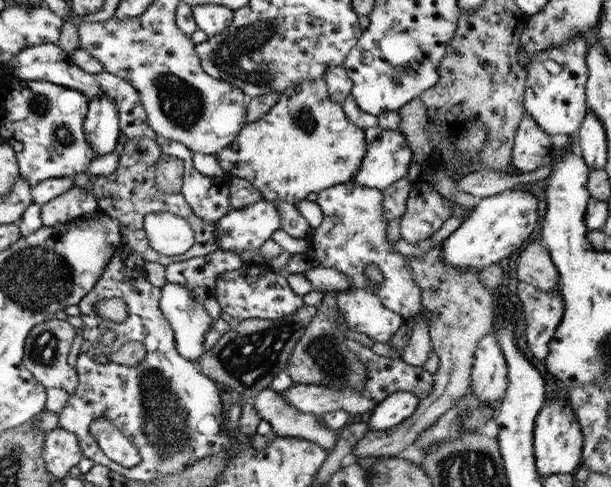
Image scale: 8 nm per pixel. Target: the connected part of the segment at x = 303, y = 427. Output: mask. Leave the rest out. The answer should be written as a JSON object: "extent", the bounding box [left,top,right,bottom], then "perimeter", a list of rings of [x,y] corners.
{"extent":[254,388,338,451],"perimeter":[[[271,388],[262,390],[254,401],[257,412],[263,421],[271,424],[276,436],[300,437],[303,440],[315,441],[325,450],[330,451],[338,434],[319,420],[318,414],[299,412],[289,406],[279,391]]]}

